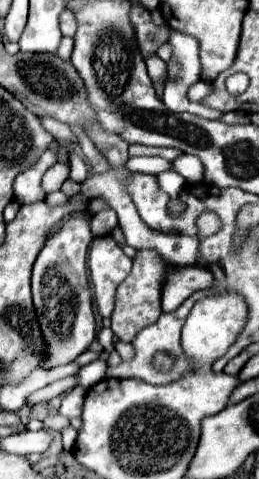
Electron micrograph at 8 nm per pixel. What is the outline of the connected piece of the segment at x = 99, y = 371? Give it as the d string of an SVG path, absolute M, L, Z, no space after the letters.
M94 361L94 363L86 365L86 367L82 367L80 373L78 373L80 385L82 385L84 389L90 389L90 387L96 385L98 381L102 381L102 379L106 377L106 367L108 367L106 361Z

